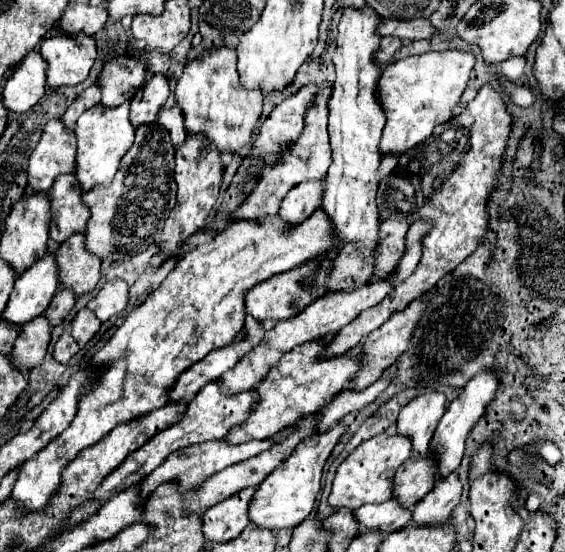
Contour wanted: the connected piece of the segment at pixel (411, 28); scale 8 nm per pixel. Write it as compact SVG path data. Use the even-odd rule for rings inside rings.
M417 18L417 20L383 20L377 30L387 30L383 34L391 34L391 36L407 38L407 40L423 40L423 38L431 38L431 34L433 34L433 26L425 18Z

